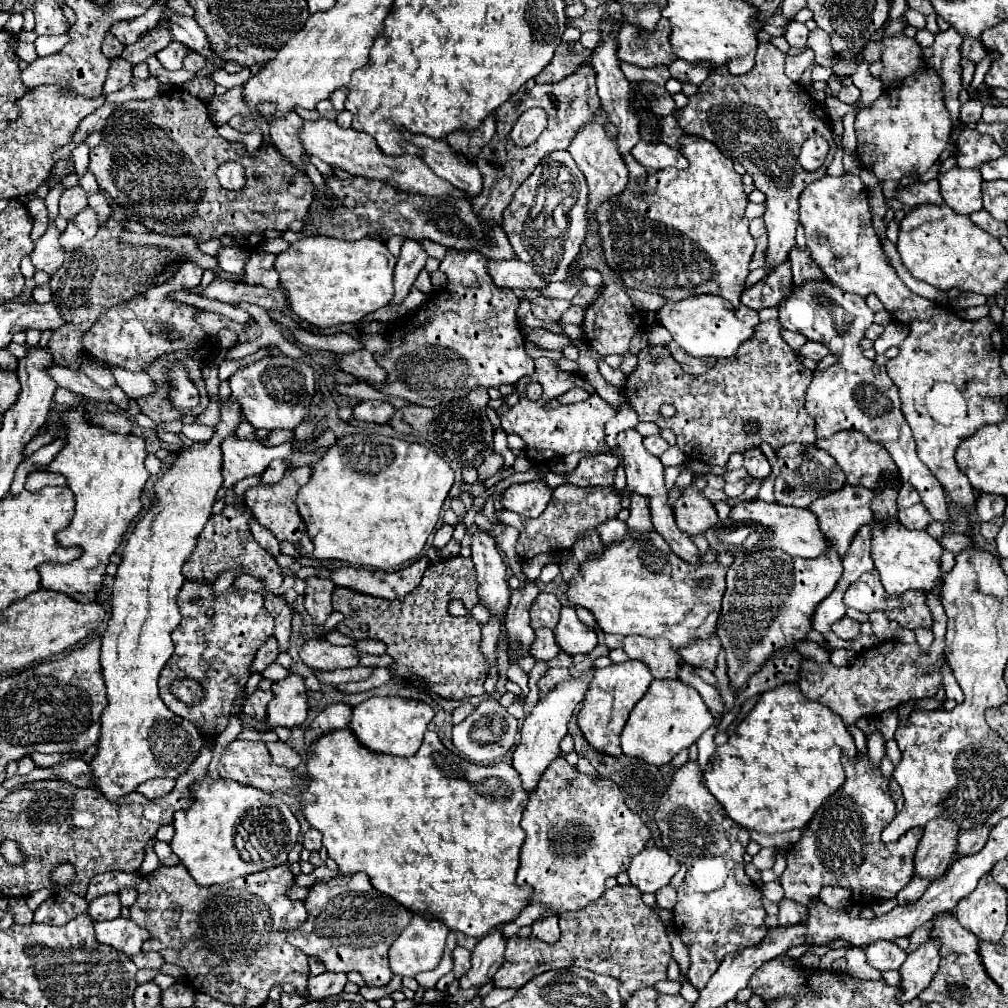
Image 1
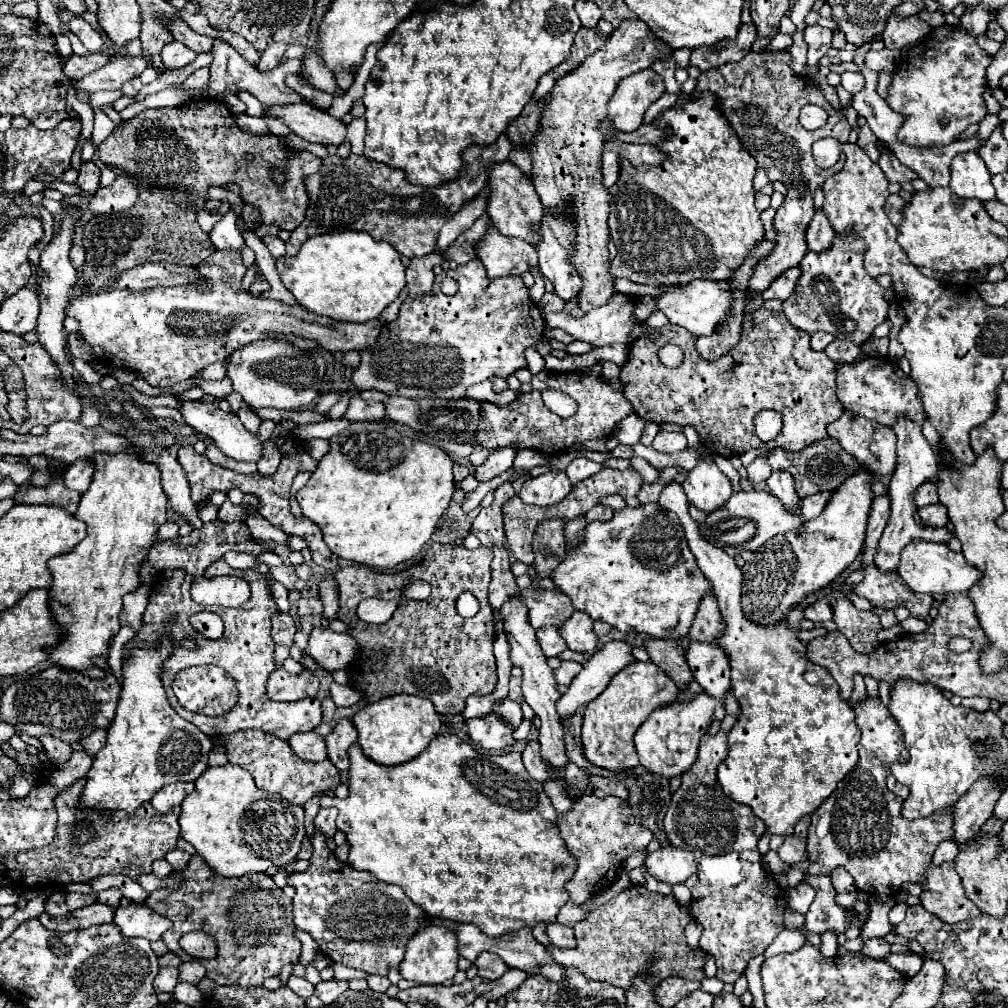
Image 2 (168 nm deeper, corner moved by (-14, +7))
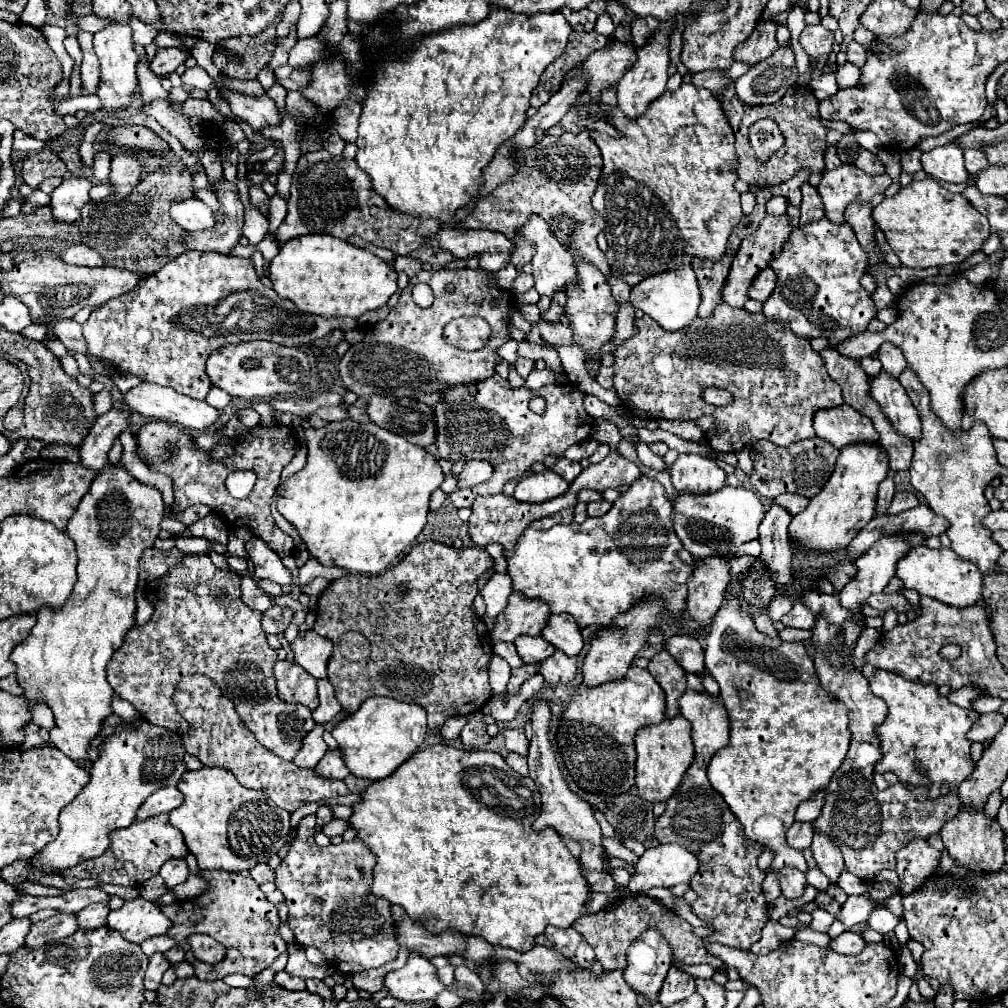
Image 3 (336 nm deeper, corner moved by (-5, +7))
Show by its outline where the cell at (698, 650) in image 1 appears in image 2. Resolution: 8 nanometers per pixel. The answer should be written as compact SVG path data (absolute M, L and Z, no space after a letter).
M706 594L704 600L700 602L700 608L696 612L694 624L690 628L690 642L708 642L708 644L716 644L716 640L724 634L726 624L722 622L718 604L714 594Z

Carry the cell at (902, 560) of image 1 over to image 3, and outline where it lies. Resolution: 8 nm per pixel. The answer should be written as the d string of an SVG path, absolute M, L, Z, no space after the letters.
M929 546L913 548L899 560L897 576L903 580L905 588L917 590L923 596L931 596L955 608L965 608L981 602L983 574L973 562L959 558L951 548L939 548L939 550L931 550Z

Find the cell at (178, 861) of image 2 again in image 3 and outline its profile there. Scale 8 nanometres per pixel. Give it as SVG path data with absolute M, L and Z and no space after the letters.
M167 860L159 874L163 876L167 888L175 888L177 884L183 884L189 878L189 870L183 860Z

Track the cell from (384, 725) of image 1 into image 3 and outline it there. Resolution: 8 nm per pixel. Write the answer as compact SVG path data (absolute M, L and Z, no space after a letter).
M375 696L365 700L355 714L349 714L333 728L333 738L339 744L341 756L349 772L365 780L383 780L391 776L405 760L409 760L427 736L425 710L417 704L405 704L391 698Z

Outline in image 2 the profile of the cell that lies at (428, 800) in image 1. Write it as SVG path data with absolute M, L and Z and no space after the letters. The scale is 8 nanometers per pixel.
M438 734L428 748L416 756L414 760L408 760L404 764L396 766L384 766L376 764L374 760L368 760L364 756L362 748L358 744L352 744L348 748L348 758L350 758L350 768L348 768L348 798L338 800L338 818L336 826L340 832L346 834L346 842L350 844L350 854L348 854L348 864L354 866L356 870L368 870L376 878L396 884L404 890L404 894L418 904L430 918L442 918L442 920L454 920L454 922L468 922L478 926L484 934L488 936L502 936L506 932L520 930L524 926L534 928L538 922L554 922L560 906L568 902L568 892L564 890L566 880L572 878L576 870L576 862L570 858L566 852L566 846L560 838L560 832L556 830L556 810L550 804L550 798L546 796L544 788L540 782L532 780L522 764L522 754L520 752L510 752L502 756L490 756L482 754L472 744L460 740L454 734Z

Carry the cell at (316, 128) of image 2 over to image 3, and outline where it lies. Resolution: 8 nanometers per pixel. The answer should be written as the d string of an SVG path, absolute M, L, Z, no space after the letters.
M223 90L221 98L229 104L229 110L245 120L253 130L261 130L265 126L277 126L281 122L279 110L275 102L263 94L263 96L247 96L231 90Z

